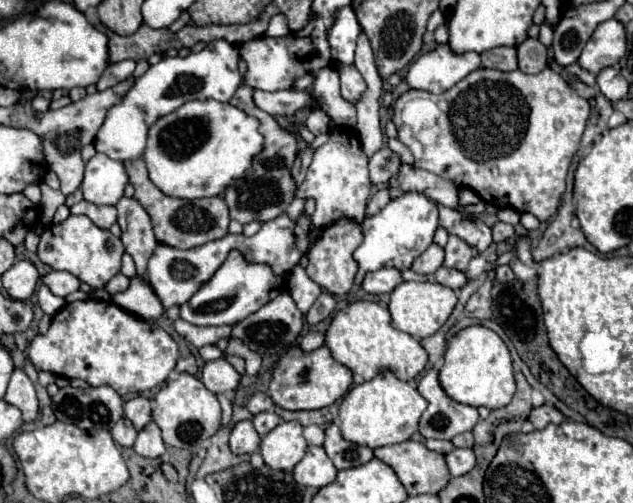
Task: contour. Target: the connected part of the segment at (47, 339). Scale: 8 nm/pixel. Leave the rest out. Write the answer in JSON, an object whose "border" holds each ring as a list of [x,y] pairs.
{"border":[[[86,298],[56,312],[50,330],[30,342],[28,358],[36,370],[82,378],[90,386],[108,384],[120,396],[126,396],[162,384],[176,366],[178,344],[154,322],[134,318],[110,300]]]}

